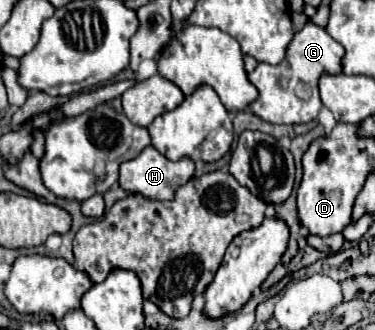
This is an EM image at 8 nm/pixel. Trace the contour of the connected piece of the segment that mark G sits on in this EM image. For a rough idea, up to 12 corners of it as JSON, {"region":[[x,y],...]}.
{"region":[[323,27],[295,33],[285,61],[259,63],[251,111],[309,123],[319,77],[339,75],[345,49]]}

